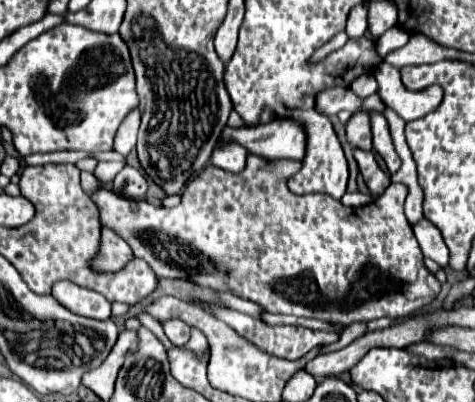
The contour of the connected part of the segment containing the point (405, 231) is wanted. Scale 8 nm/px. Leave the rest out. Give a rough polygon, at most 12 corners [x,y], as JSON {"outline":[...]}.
{"outline":[[214,165],[178,207],[92,195],[158,277],[336,325],[404,319],[422,251],[392,183],[294,195]]}

